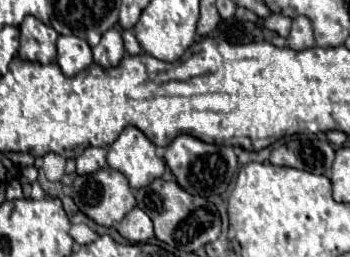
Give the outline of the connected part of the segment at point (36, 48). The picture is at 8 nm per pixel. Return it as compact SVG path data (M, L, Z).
M27 16L21 26L21 46L19 46L19 58L39 64L51 64L57 58L55 42L57 32L45 24L41 24L35 16Z

